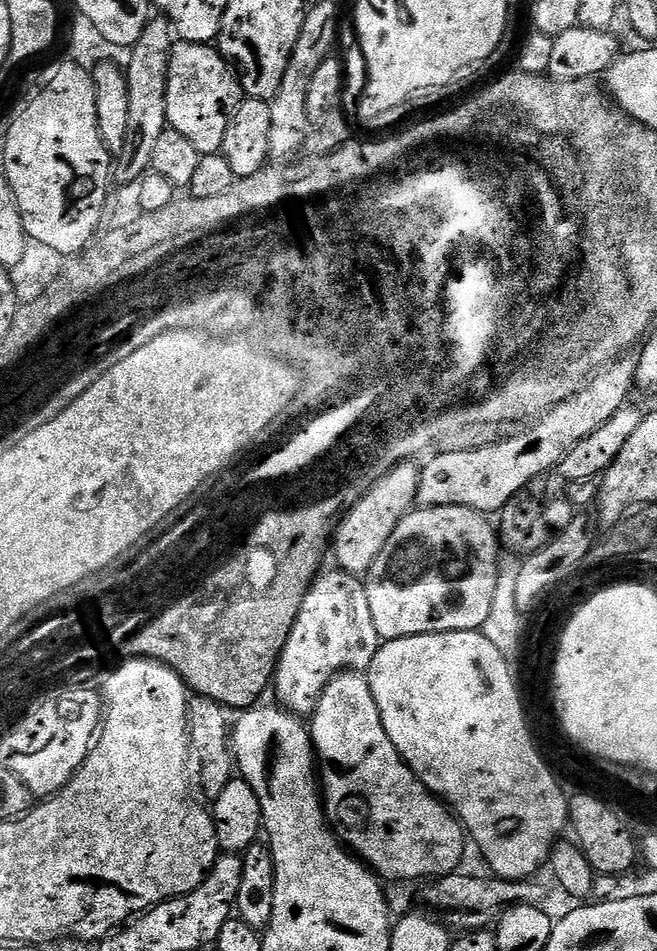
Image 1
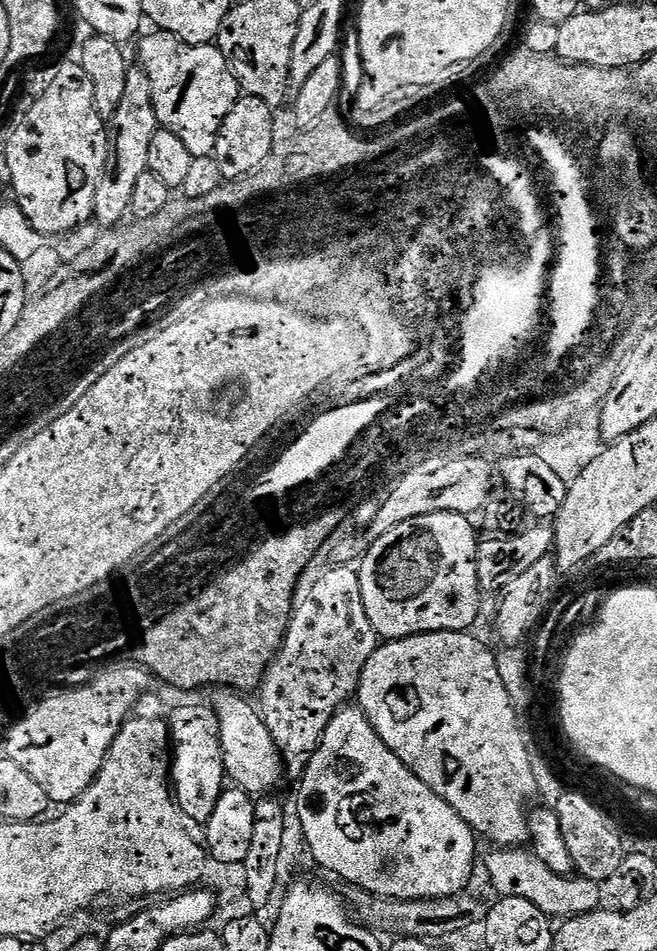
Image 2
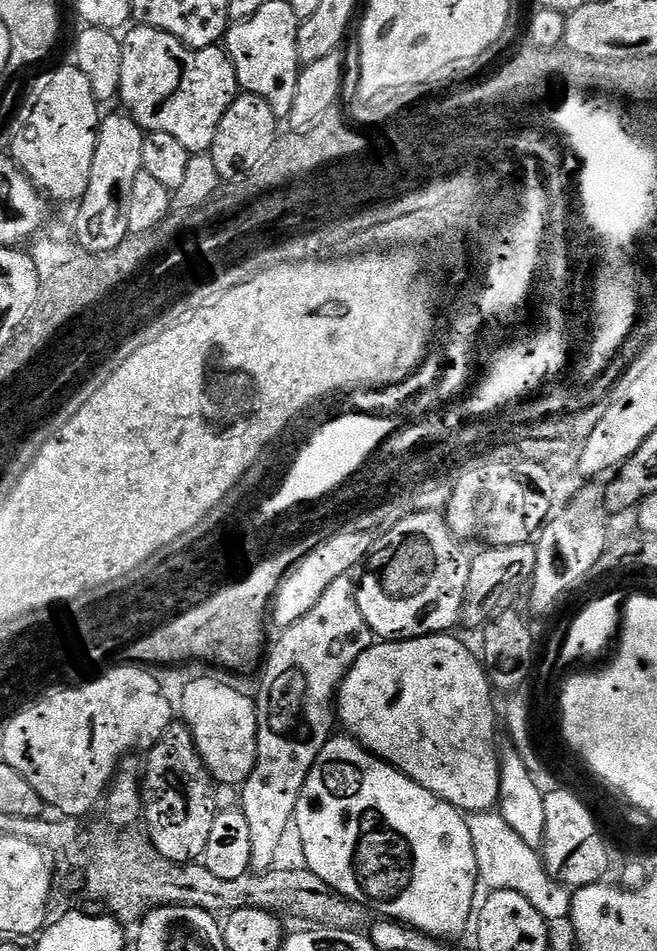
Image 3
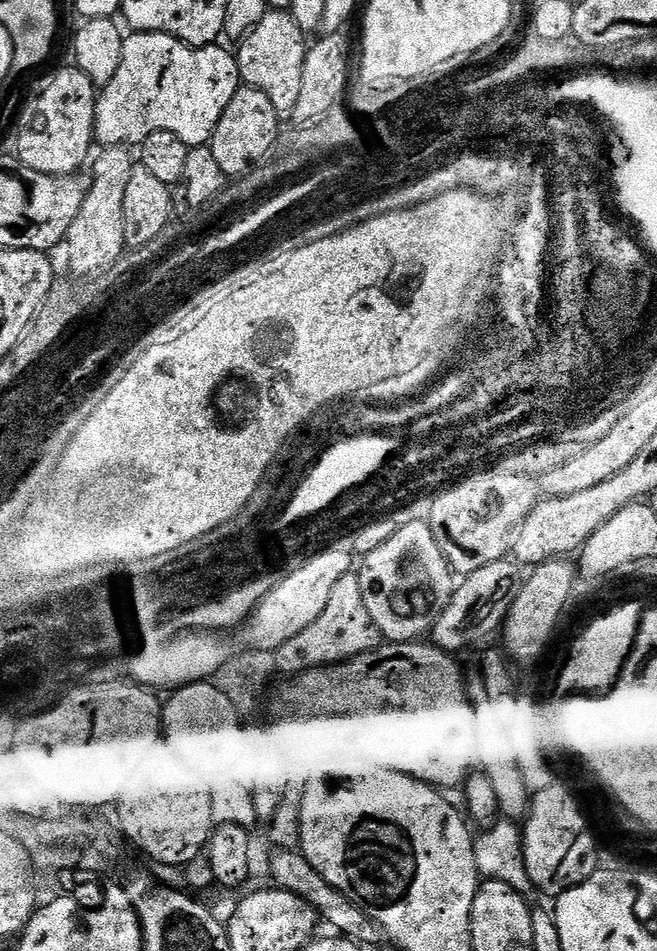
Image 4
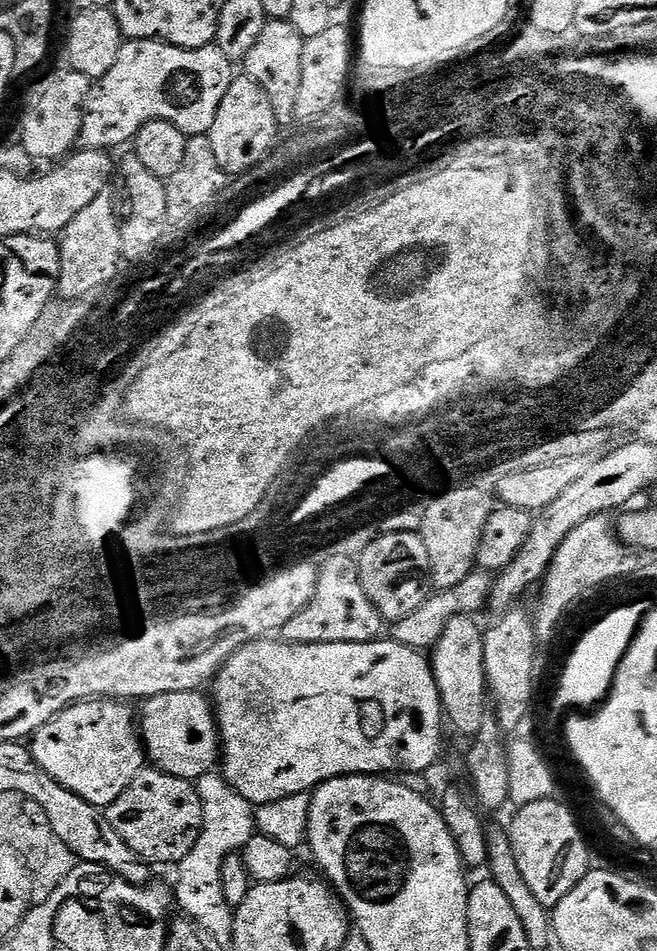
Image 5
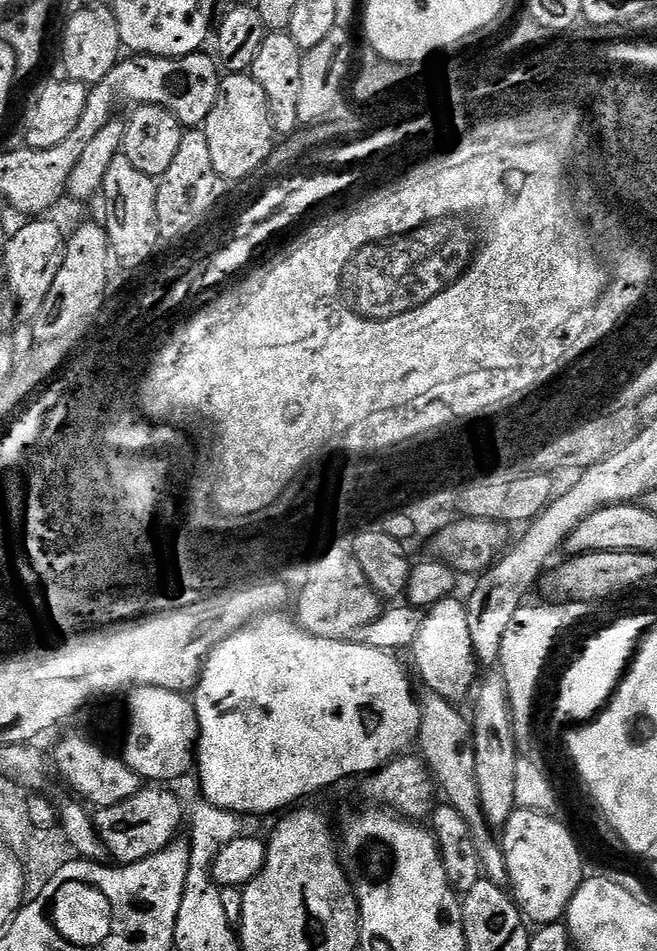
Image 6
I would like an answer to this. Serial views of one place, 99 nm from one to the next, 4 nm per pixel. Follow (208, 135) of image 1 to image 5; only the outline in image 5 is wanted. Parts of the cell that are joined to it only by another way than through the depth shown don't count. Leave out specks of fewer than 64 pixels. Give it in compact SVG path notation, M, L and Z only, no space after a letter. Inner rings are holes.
M130 40L120 45L118 58L114 66L102 74L100 80L93 83L88 91L88 100L84 103L84 125L81 137L105 136L110 143L124 144L135 141L136 136L152 120L170 122L181 134L189 136L207 136L210 126L214 126L214 114L218 114L218 106L222 106L222 98L226 98L226 90L230 90L234 79L233 61L222 54L215 43L204 48L179 48L167 44L164 40Z

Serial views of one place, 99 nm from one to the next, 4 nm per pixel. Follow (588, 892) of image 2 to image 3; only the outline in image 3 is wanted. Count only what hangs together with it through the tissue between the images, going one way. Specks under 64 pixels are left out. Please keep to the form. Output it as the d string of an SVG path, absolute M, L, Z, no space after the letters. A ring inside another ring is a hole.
M497 811L472 812L465 817L465 820L474 841L479 881L483 885L485 883L489 891L514 890L522 894L549 922L569 917L571 889L549 874L537 849L527 846Z

